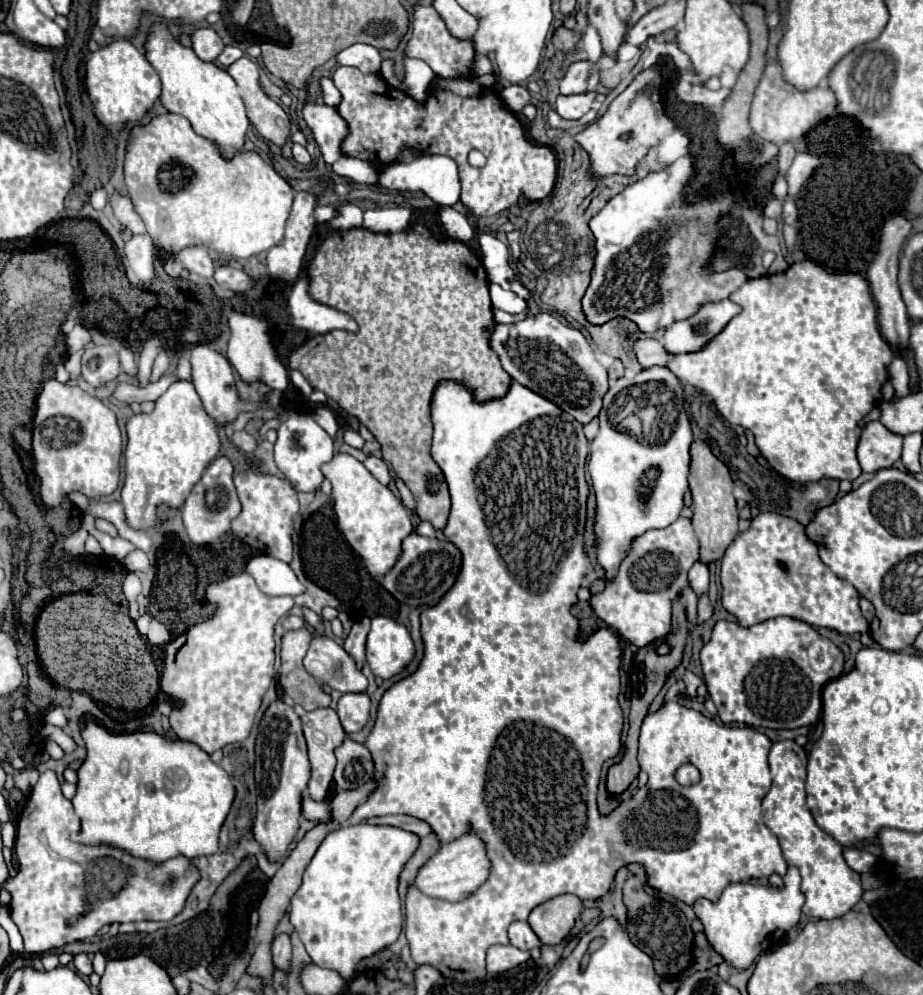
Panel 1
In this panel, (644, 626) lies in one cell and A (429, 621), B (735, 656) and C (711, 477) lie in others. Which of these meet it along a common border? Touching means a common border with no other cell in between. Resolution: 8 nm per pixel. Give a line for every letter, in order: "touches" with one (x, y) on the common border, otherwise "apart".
A: touches (616, 634)
B: apart
C: touches (696, 538)

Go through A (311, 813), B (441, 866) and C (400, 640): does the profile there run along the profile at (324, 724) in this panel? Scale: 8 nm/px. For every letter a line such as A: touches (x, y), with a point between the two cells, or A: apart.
A: touches (314, 800)
B: apart
C: apart

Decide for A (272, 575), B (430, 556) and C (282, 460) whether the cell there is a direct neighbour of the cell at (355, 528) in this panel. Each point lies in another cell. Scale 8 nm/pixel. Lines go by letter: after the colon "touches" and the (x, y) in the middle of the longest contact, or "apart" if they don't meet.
A: apart
B: touches (398, 555)
C: touches (323, 464)

